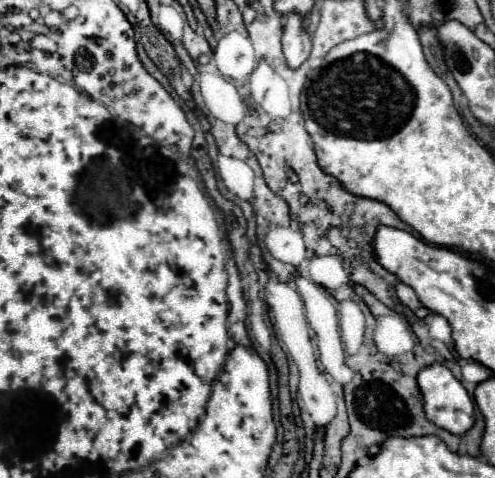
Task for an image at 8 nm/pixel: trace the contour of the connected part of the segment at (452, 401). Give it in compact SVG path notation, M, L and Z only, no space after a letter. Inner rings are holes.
M433 363L431 367L425 367L419 375L419 389L423 391L423 399L425 399L425 415L427 419L431 419L431 423L455 433L455 435L463 435L465 431L469 431L473 427L473 411L475 405L467 393L467 389L459 383L459 379L453 377L453 373L441 365L441 363Z

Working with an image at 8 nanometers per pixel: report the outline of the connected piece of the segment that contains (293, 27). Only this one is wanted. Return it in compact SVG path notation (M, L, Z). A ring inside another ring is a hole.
M297 11L285 15L283 53L289 67L299 67L311 53L311 35L303 27L303 15L299 15Z

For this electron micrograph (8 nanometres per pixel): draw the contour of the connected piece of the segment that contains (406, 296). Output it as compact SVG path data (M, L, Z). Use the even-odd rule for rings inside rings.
M397 283L397 297L401 299L403 305L407 305L407 307L409 307L417 317L421 317L421 319L431 313L427 307L421 305L419 297L415 295L415 291L413 291L409 285L405 285L405 283Z

